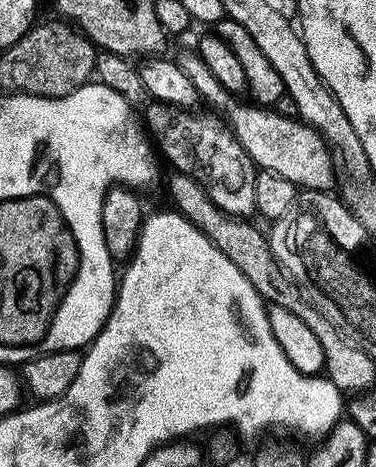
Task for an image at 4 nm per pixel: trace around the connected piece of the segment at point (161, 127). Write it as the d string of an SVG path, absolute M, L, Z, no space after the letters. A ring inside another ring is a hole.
M160 102L151 105L152 108L147 112L146 127L162 159L167 159L175 172L184 172L194 178L206 190L208 198L226 215L236 218L254 217L257 212L257 165L239 145L230 127L224 121L222 124L218 120L220 117L215 114L202 116L201 113L191 110L176 111L174 107Z

